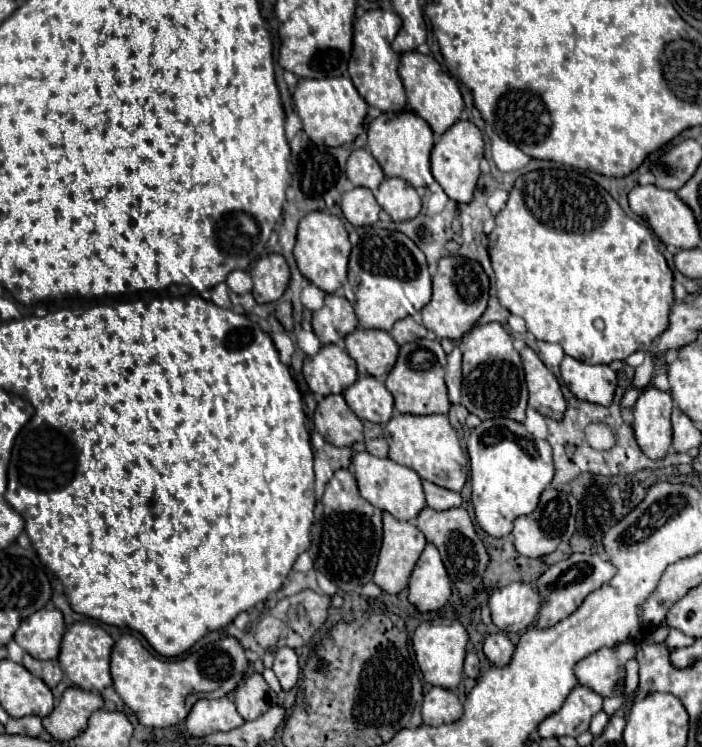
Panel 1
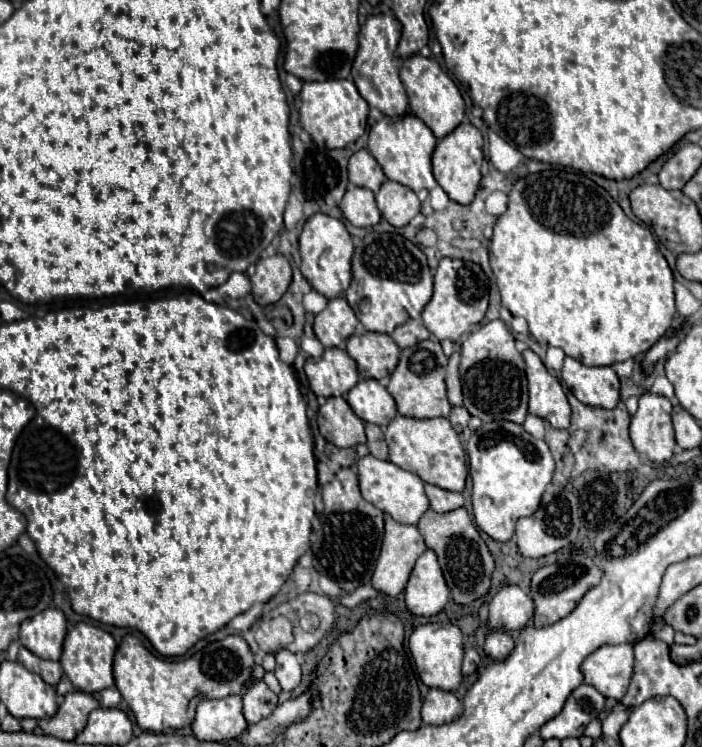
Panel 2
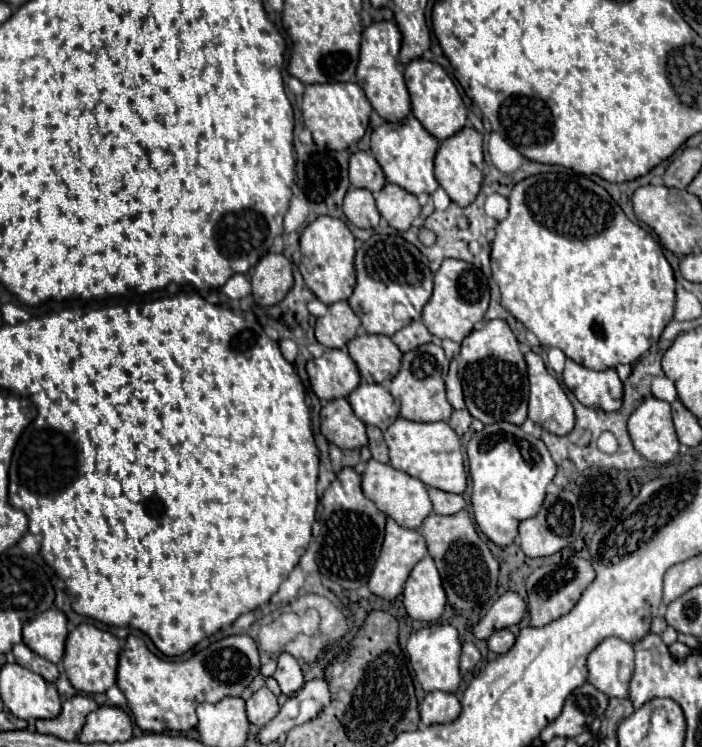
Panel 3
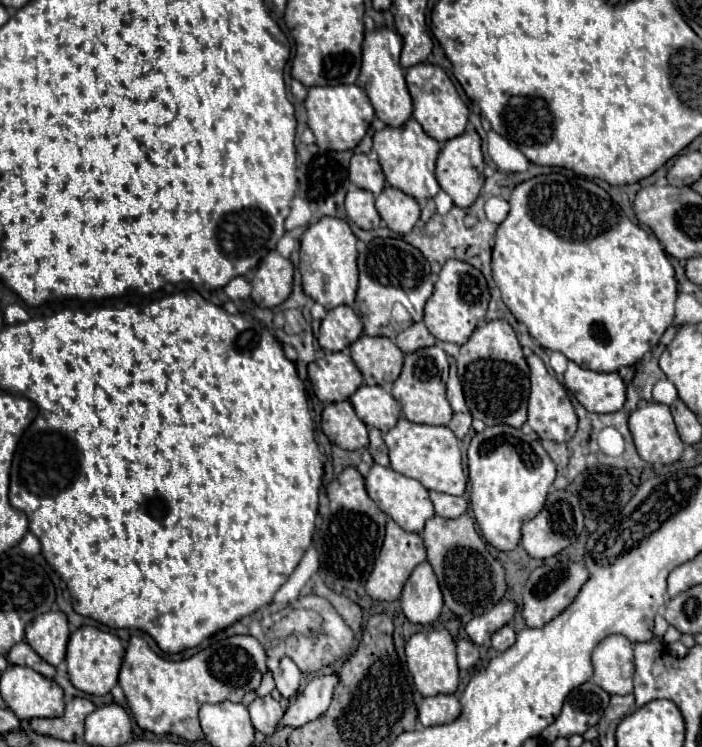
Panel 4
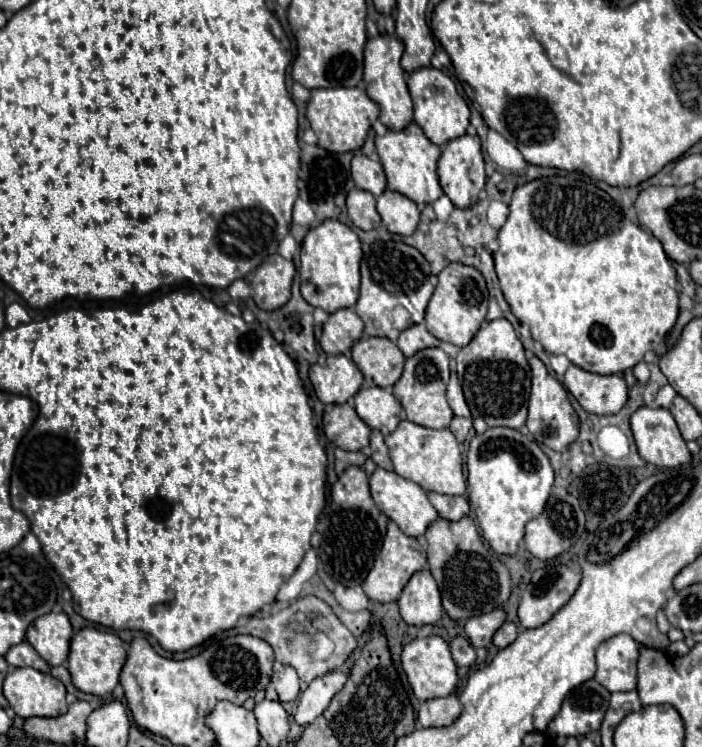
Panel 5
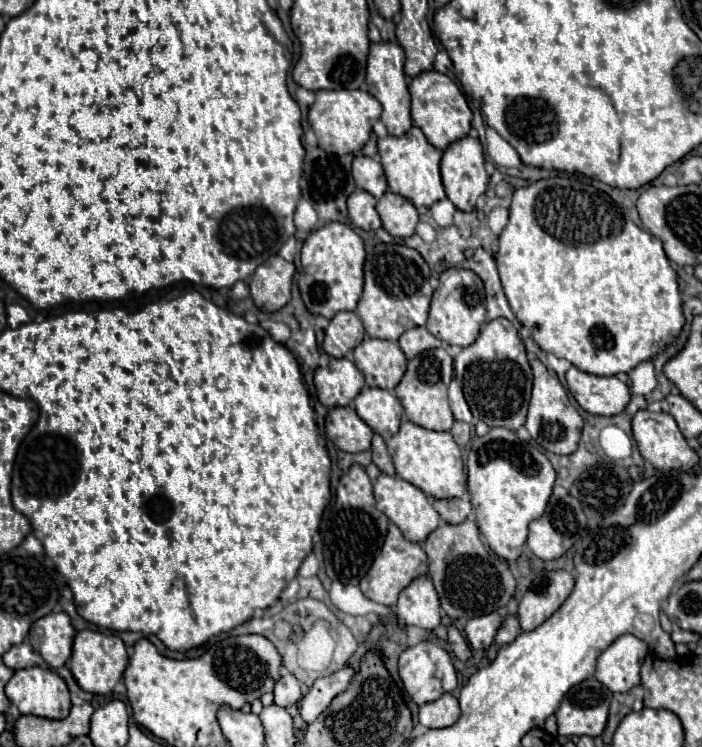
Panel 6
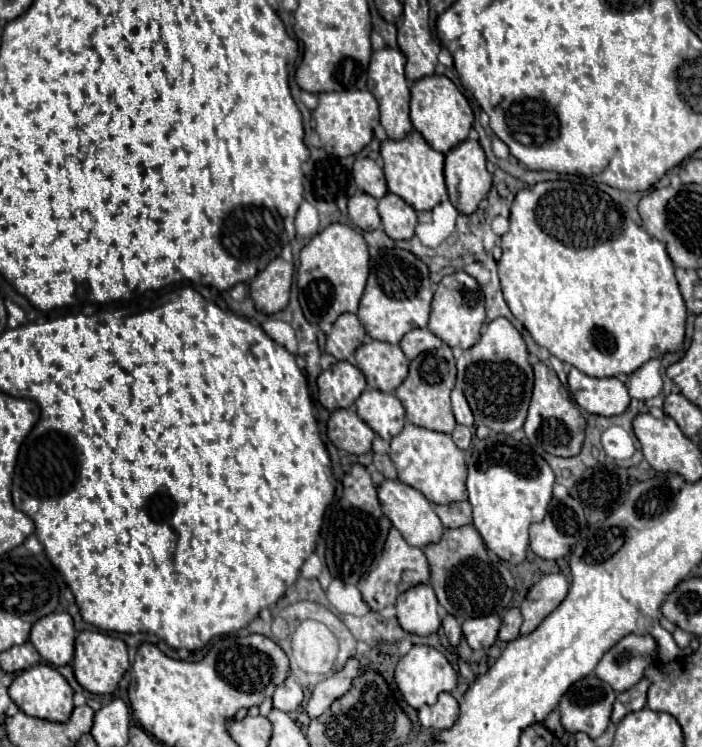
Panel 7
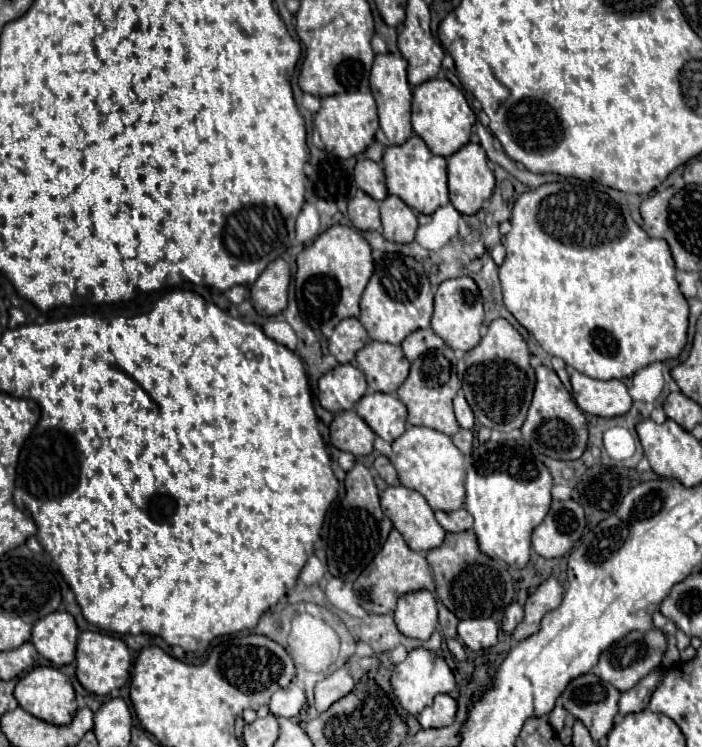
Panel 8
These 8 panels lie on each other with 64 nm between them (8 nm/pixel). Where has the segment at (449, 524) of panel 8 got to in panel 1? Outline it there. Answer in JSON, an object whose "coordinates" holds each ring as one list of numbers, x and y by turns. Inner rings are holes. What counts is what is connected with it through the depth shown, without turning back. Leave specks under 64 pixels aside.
{"coordinates":[[424,480,422,486,424,486,424,496,426,496,426,506,432,510,448,510,462,504,462,498,458,492,440,488,428,480]]}

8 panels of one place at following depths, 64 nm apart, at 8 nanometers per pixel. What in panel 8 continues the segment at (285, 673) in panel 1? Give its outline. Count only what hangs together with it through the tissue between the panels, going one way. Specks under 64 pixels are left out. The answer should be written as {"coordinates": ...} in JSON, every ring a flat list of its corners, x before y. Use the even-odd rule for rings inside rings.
{"coordinates":[[292,682,290,686,286,688,280,688,272,700,270,700,270,710,272,714,276,716,288,716,288,718,294,718,300,714,302,706,306,702,306,696,304,696,304,690]]}

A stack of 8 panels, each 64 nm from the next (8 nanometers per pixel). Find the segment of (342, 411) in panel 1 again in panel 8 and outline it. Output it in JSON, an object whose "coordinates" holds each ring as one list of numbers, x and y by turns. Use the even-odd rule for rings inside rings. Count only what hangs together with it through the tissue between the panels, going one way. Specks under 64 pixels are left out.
{"coordinates":[[338,412,330,424,330,442,338,450,350,452,354,456,366,456,372,452,376,434,370,426,354,412]]}

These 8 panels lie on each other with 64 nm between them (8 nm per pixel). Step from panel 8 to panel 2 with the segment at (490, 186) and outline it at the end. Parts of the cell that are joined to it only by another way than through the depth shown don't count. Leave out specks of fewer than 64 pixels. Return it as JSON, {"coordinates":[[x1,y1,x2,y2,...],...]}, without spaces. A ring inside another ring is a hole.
{"coordinates":[[470,122,458,124,450,134,446,134,444,138,438,140,434,154,432,154,432,174,434,174,436,182,444,188,444,192,448,194,450,200,454,200,458,204,470,204,474,200,478,182,482,178,480,176,480,164,484,160,482,146,484,146,484,138,482,138,480,130,476,126,472,126]]}

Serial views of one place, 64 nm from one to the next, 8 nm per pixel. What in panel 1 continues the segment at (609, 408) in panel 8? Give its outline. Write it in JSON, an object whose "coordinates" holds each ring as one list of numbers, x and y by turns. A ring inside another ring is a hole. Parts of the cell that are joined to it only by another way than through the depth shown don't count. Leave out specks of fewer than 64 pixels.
{"coordinates":[[564,356,560,364,562,380,570,392,594,404,608,406,616,390,616,372,606,364,586,364,572,356]]}

